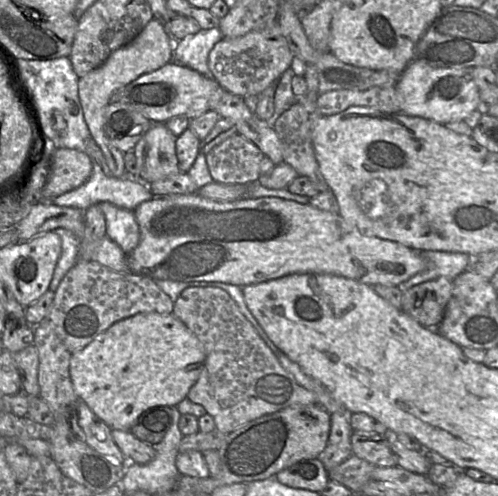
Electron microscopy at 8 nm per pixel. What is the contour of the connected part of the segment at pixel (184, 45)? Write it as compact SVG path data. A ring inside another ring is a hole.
M218 27L200 29L197 33L174 41L173 61L199 73L212 77L208 66L208 56L214 45L223 39Z

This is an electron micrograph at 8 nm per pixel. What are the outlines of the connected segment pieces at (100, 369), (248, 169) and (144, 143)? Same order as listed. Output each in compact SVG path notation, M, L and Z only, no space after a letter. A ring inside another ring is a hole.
M139 313L114 323L83 349L73 353L70 359L69 374L78 400L84 402L100 420L110 427L111 430L129 431L138 420L139 416L146 410L157 406L177 407L178 403L187 397L190 388L197 381L204 367L205 359L206 354L204 347L196 335L172 313Z
M236 133L205 154L213 182L249 184L258 182L264 153L250 140Z
M153 123L133 148L138 179L146 184L182 173L175 148L176 136L164 123Z

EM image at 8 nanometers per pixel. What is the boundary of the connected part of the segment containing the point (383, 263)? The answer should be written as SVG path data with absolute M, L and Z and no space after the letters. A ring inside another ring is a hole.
M197 193L169 194L154 196L152 199L138 205L133 212L139 225L140 241L137 247L131 253L127 254L129 271L137 275L150 277L153 280L222 282L242 287L292 274L333 274L354 279L368 284L371 287L376 284L398 286L427 267L426 260L418 251L395 241L365 235L339 213L320 210L310 205L310 203L301 204L276 197L246 198L231 202L220 202L202 197Z

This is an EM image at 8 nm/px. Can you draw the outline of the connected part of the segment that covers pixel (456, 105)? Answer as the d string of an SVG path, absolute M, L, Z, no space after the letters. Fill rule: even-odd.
M412 60L395 85L400 101L400 112L444 125L464 120L477 109L481 101L480 89L473 79L471 69L439 68L430 66L423 61Z

